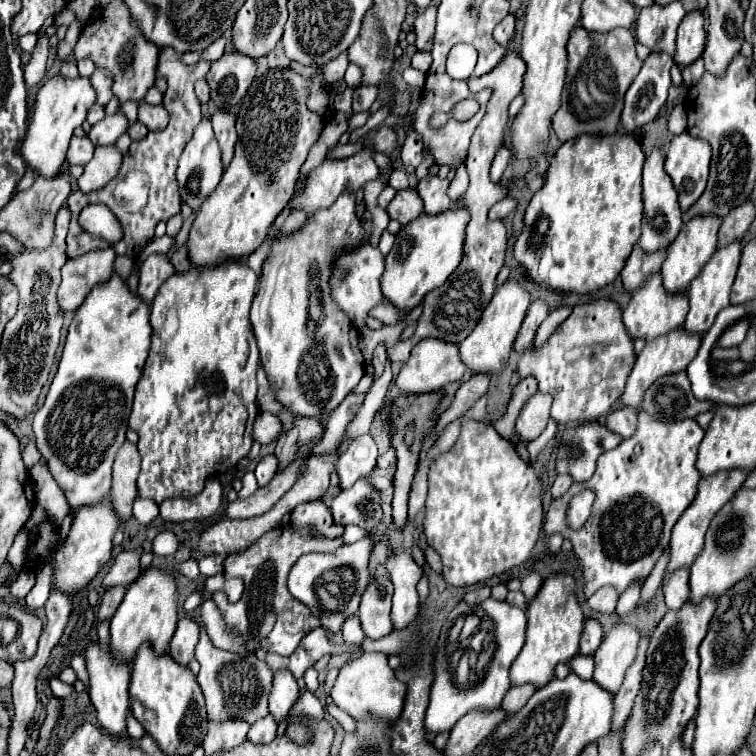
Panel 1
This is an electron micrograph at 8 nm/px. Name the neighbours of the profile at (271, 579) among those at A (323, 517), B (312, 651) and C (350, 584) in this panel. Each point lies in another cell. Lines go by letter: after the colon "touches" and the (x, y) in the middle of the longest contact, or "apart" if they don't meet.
A: touches (311, 533)
B: touches (299, 642)
C: touches (298, 598)

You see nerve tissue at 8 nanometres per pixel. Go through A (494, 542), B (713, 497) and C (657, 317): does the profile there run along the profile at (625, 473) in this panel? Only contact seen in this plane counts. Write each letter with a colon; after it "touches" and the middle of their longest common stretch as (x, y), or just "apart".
A: touches (542, 522)
B: touches (683, 512)
C: apart

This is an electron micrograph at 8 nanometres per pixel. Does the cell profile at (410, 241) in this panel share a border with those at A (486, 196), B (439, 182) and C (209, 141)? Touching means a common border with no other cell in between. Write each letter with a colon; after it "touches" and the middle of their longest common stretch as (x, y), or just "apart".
A: touches (461, 251)
B: touches (439, 213)
C: apart

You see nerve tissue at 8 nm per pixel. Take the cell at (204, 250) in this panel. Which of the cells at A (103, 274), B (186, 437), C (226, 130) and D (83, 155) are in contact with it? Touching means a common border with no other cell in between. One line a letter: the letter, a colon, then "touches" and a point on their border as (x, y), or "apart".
A: apart
B: touches (219, 263)
C: touches (235, 142)
D: apart

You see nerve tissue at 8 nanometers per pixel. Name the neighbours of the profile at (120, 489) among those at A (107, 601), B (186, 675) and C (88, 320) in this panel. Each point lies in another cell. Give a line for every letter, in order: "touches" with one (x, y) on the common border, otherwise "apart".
A: apart
B: apart
C: touches (112, 468)

